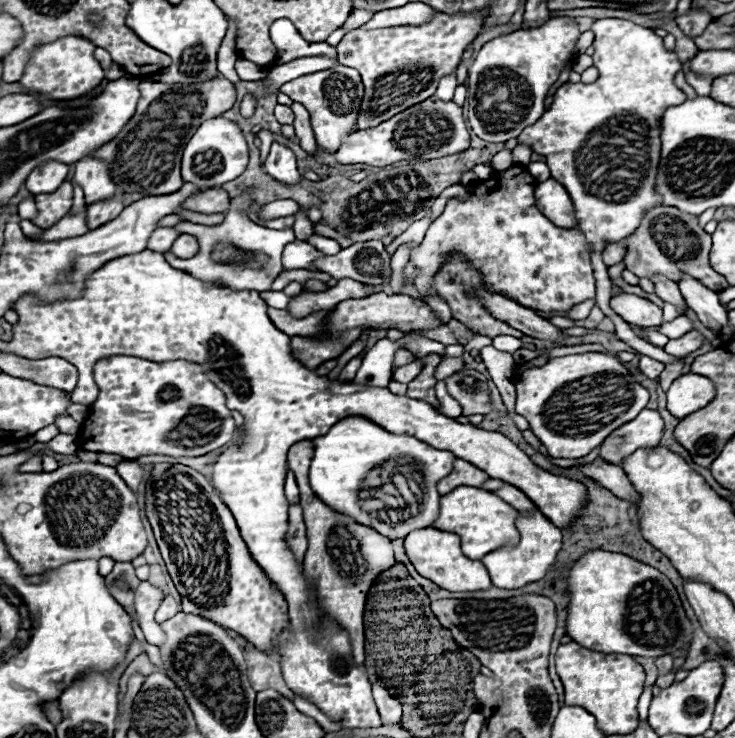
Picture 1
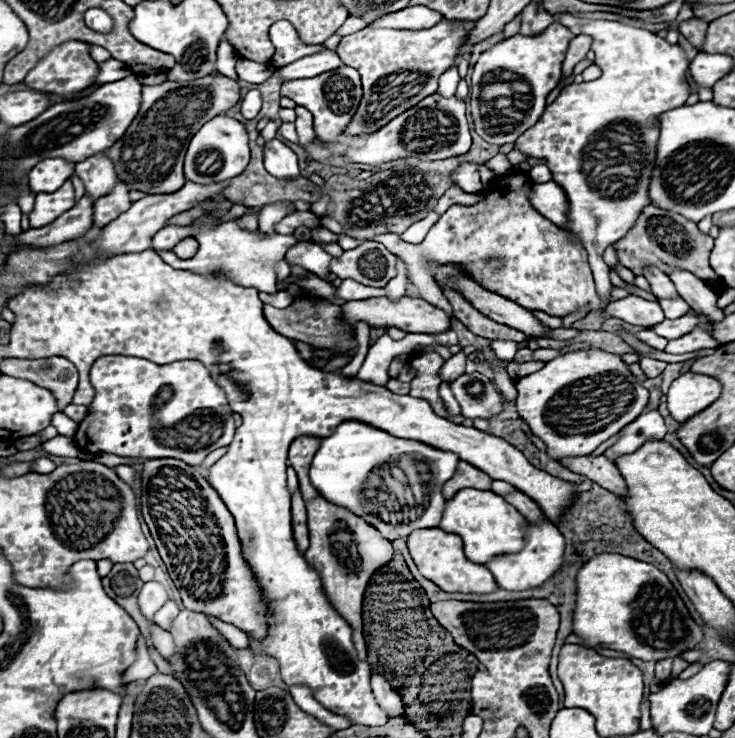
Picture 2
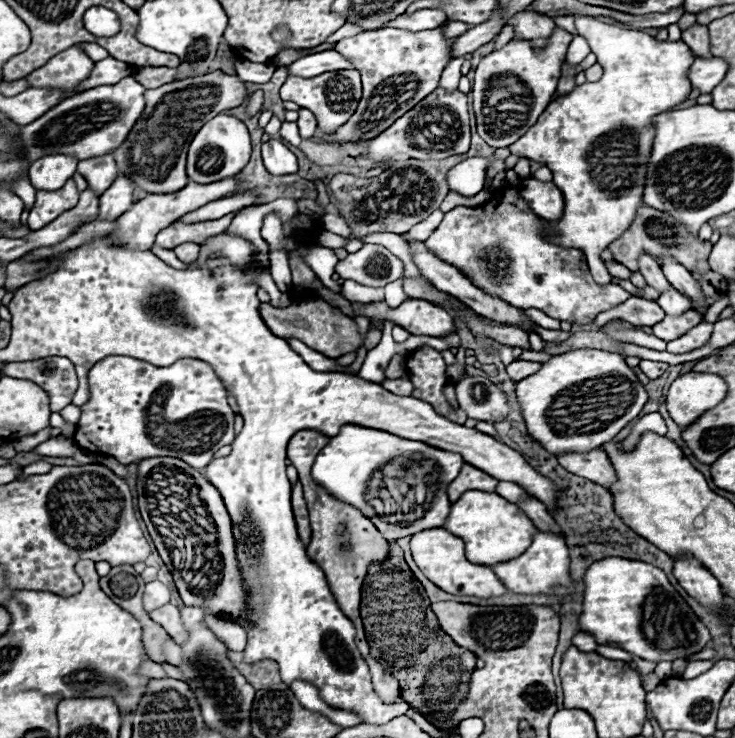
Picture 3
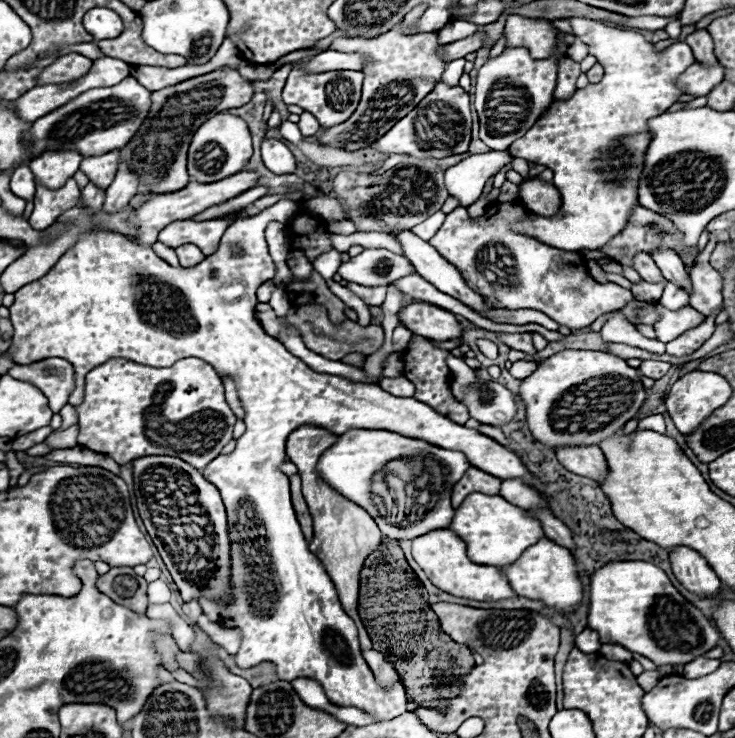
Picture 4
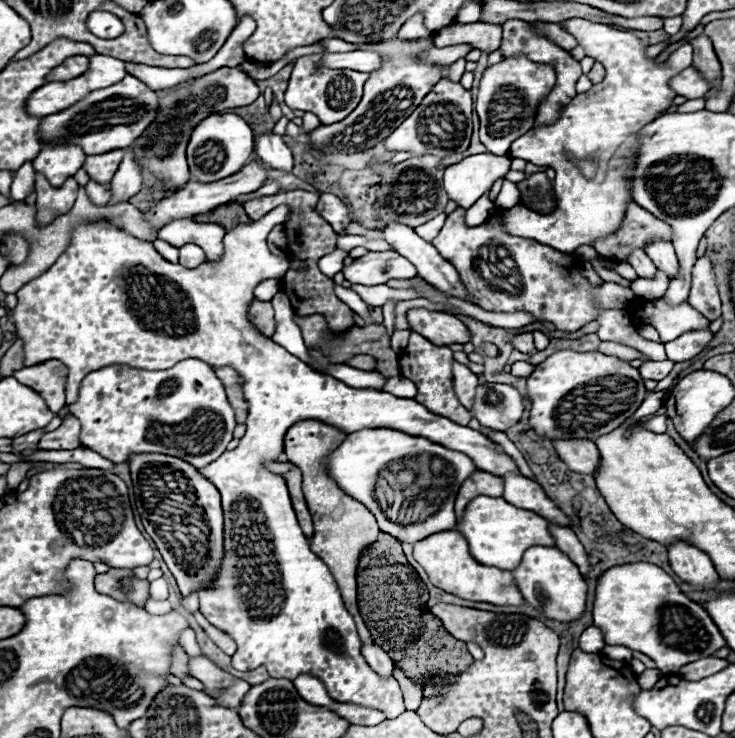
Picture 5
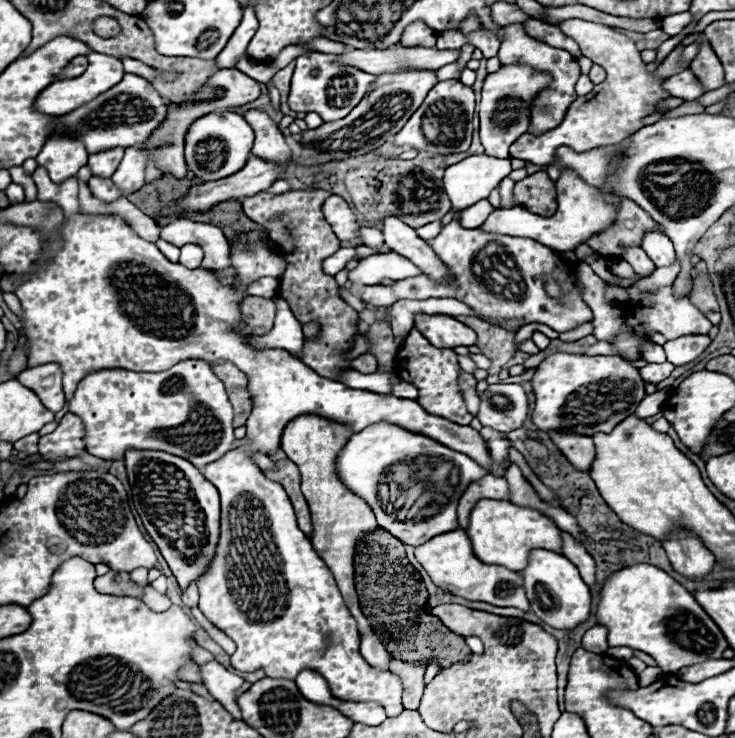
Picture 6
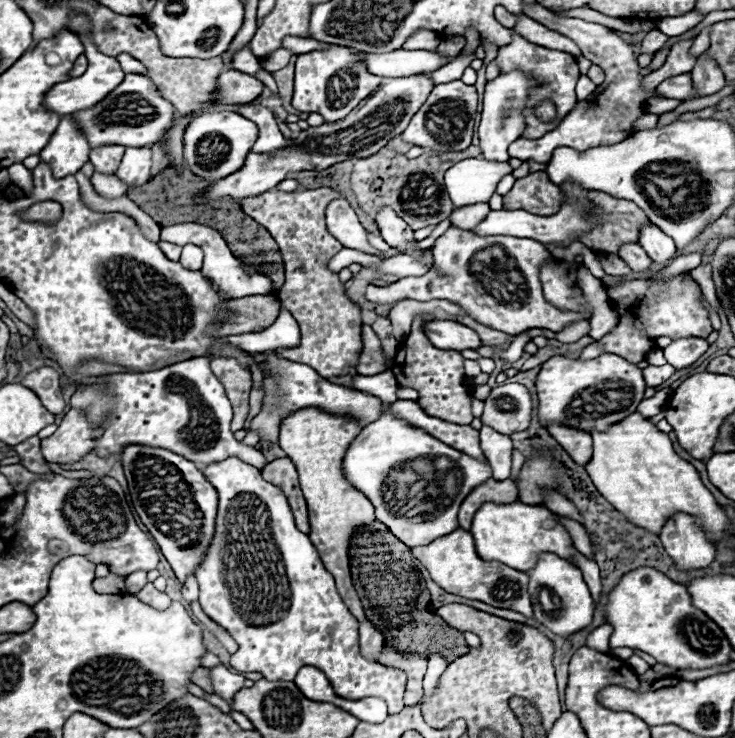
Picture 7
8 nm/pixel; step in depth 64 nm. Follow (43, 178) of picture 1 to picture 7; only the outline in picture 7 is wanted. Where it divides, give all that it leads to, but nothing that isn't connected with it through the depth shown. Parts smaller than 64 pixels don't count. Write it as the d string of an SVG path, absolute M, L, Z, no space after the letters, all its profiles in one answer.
M64 116L60 120L60 128L52 134L50 142L40 152L40 160L52 168L54 178L64 178L76 174L88 162L90 146L74 124L72 116Z

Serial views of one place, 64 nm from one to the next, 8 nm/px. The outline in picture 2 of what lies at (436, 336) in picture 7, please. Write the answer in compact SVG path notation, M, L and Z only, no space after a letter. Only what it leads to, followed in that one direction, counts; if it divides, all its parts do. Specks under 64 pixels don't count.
M378 296L378 298L368 298L368 300L350 300L346 304L342 304L342 316L344 322L348 322L352 328L358 322L366 322L372 328L400 328L404 332L422 332L422 334L438 334L450 328L450 318L434 308L432 304L428 304L422 298L410 298L410 296L402 296L400 300L390 300L386 296Z

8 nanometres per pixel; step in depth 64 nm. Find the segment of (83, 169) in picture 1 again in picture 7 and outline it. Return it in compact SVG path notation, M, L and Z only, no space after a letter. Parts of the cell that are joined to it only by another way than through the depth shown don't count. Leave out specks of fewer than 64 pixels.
M102 146L90 152L90 162L94 164L96 172L114 174L120 166L120 160L124 156L124 146Z

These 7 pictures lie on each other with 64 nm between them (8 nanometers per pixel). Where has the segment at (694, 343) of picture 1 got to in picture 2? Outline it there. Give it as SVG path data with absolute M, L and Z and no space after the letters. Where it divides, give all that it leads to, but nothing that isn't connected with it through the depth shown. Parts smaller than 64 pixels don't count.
M694 328L688 332L688 336L680 336L668 342L666 350L668 354L686 354L686 352L696 352L702 348L718 348L718 342L712 340L710 334L706 334L702 328Z

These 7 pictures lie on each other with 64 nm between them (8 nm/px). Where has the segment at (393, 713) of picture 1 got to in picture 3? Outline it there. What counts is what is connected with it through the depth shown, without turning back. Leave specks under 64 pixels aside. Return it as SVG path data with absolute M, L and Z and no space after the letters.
M366 656L366 662L370 666L372 672L372 684L374 684L374 692L386 702L386 704L394 704L400 696L400 688L398 688L398 680L386 672L386 668L372 656Z

